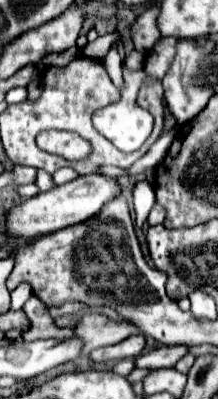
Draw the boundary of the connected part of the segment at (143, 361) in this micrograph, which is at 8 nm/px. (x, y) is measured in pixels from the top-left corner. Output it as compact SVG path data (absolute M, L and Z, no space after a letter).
M162 345L158 349L152 349L148 353L142 353L136 357L136 367L150 367L150 369L164 369L174 367L190 349L186 345Z

